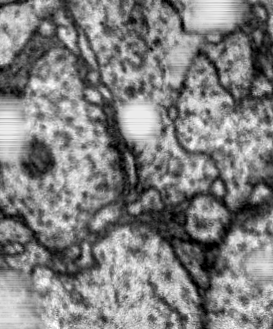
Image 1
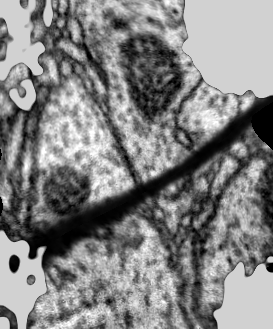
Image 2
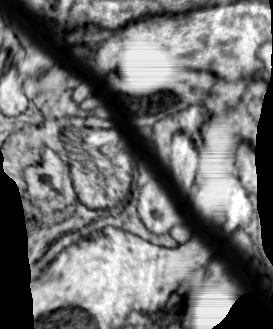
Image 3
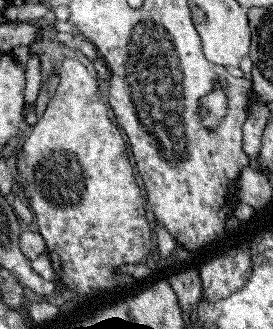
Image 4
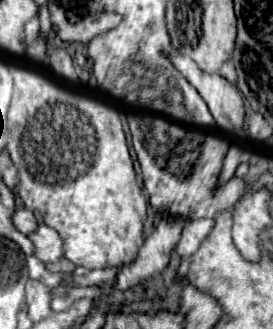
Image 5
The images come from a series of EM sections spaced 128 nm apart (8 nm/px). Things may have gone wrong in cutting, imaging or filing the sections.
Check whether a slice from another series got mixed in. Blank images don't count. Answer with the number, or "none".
3

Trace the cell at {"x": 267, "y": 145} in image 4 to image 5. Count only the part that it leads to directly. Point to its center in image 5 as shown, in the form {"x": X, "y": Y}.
{"x": 258, "y": 129}

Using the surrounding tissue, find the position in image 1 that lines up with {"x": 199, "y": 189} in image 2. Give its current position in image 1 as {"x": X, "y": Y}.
{"x": 208, "y": 206}

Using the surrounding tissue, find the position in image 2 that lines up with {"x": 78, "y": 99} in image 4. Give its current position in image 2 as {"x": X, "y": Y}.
{"x": 77, "y": 100}

